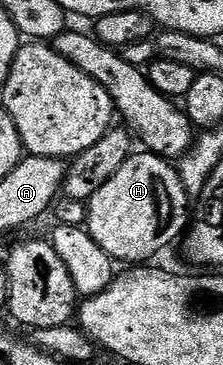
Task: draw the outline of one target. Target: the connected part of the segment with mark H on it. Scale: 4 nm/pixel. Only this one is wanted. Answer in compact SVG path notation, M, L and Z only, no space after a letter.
M147 152L133 153L122 168L88 199L88 235L112 257L113 263L148 264L190 225L190 197L180 179L179 169L169 159Z

